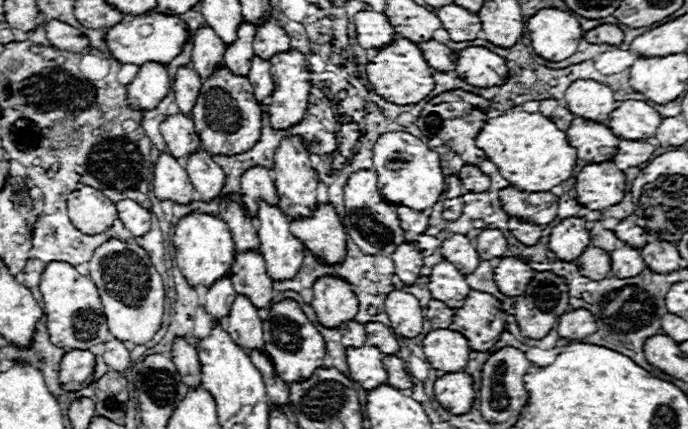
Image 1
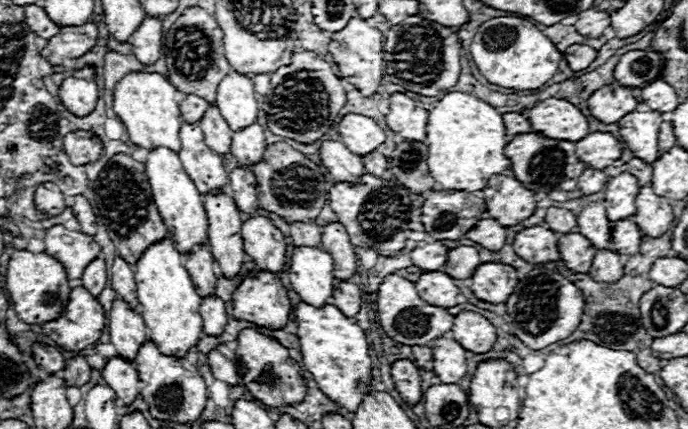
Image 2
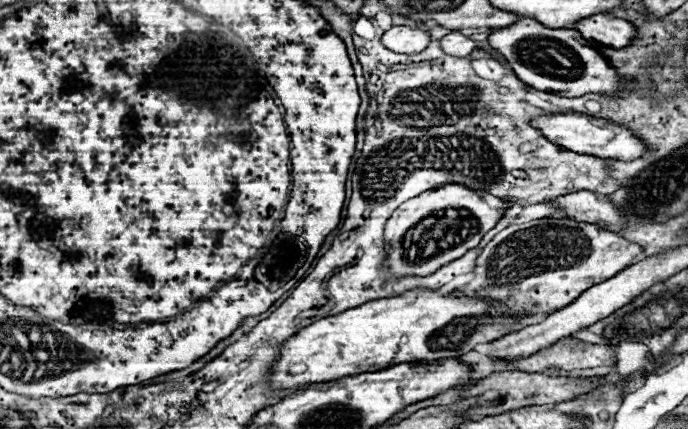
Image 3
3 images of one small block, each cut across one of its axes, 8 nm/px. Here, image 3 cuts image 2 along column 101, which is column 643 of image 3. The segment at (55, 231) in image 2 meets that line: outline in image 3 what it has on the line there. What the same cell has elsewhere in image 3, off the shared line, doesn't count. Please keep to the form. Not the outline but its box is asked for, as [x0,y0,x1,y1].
[456,218,644,314]

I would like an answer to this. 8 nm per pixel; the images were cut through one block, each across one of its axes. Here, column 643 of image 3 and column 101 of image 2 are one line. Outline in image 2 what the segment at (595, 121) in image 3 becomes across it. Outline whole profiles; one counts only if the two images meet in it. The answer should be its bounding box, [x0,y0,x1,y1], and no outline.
[64,130,104,166]

